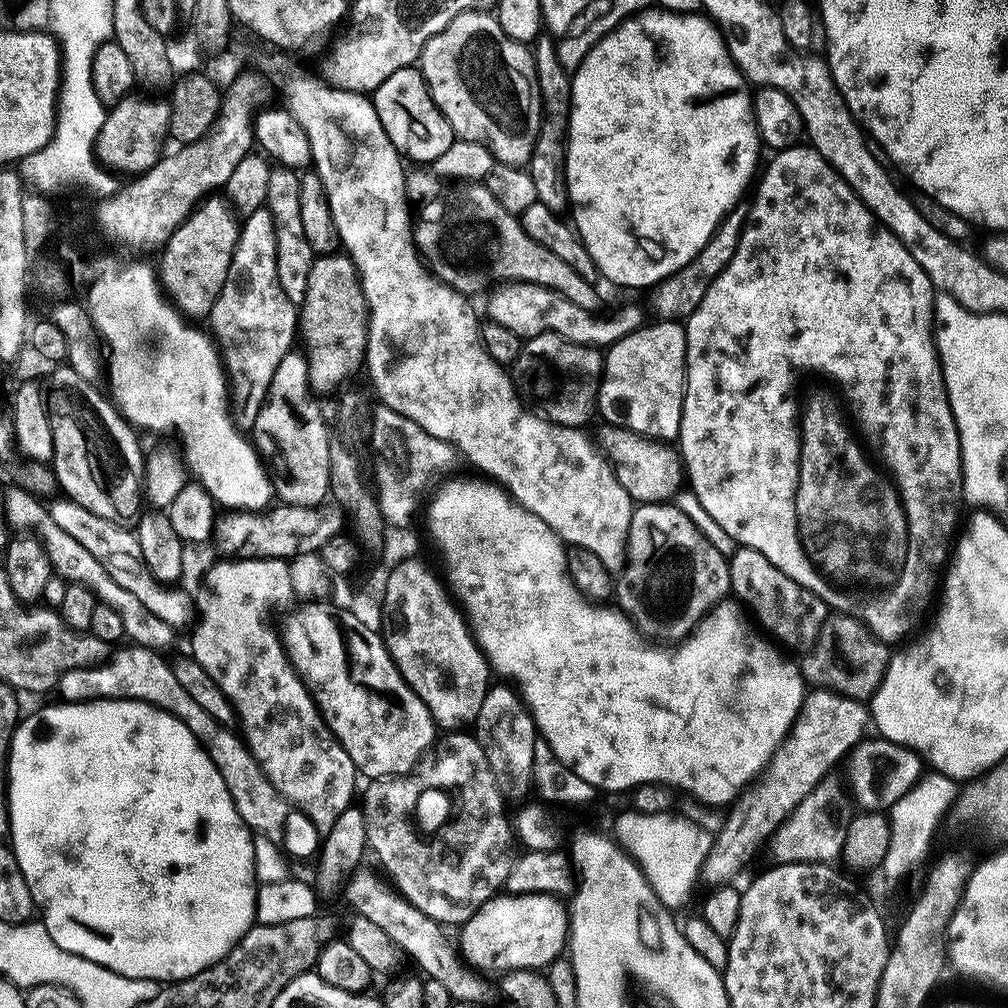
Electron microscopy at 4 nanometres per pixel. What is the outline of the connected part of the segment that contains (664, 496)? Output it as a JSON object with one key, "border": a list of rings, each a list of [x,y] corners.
{"border":[[[617,424],[608,426],[602,434],[603,447],[629,497],[637,503],[663,503],[673,499],[684,482],[683,459],[679,451],[669,443],[649,437],[631,428]]]}

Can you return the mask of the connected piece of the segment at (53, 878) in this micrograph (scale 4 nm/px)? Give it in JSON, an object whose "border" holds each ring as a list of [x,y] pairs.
{"border":[[[93,700],[83,704],[56,702],[53,708],[44,708],[27,716],[17,723],[6,761],[10,847],[22,870],[22,878],[26,878],[26,886],[30,886],[33,905],[44,915],[42,923],[50,938],[54,938],[62,950],[98,962],[126,978],[175,982],[217,964],[257,919],[258,879],[253,833],[238,814],[230,790],[226,790],[226,782],[222,782],[222,774],[218,774],[218,766],[214,766],[203,744],[190,734],[188,727],[174,713],[162,712],[141,700]]]}

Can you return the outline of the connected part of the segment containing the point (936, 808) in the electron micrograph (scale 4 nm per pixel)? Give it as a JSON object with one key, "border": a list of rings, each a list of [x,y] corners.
{"border":[[[939,774],[921,775],[920,779],[913,784],[908,792],[896,799],[895,804],[890,808],[890,827],[892,837],[888,853],[882,865],[883,871],[888,874],[897,874],[903,868],[908,868],[916,859],[927,844],[928,840],[924,836],[931,834],[936,826],[936,822],[945,817],[948,809],[951,808],[953,800],[958,795],[958,784],[949,778]]]}

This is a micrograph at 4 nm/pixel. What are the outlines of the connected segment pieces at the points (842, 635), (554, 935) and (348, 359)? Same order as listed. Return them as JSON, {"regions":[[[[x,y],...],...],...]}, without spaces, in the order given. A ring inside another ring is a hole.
{"regions":[[[[829,615],[817,633],[816,640],[803,653],[804,661],[799,661],[798,667],[813,689],[834,692],[846,700],[868,702],[884,680],[890,648],[885,641],[869,638],[868,629],[857,624],[852,616]],[[867,656],[872,656],[872,660],[867,660]]],[[[497,894],[469,916],[459,929],[458,948],[477,970],[527,968],[540,970],[565,951],[570,940],[570,912],[551,894]]],[[[320,254],[312,261],[304,303],[298,308],[298,336],[304,339],[302,355],[308,364],[308,387],[313,393],[332,392],[344,384],[356,371],[361,371],[368,350],[368,304],[360,289],[356,265],[347,254]]]]}

